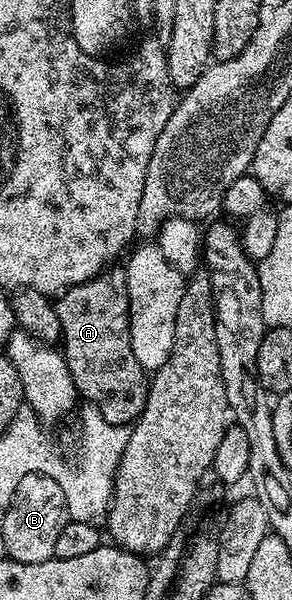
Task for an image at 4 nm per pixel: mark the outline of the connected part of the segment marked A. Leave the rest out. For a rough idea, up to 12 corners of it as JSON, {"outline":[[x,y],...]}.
{"outline":[[125,269],[59,293],[79,399],[128,426],[150,376],[130,346]]}

